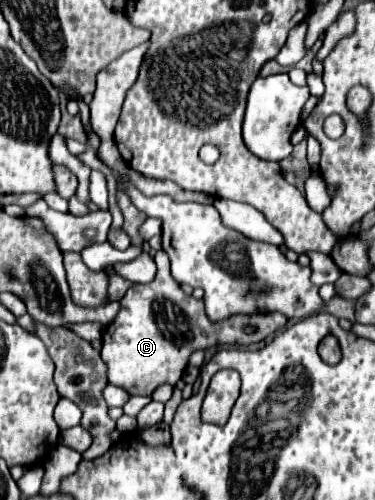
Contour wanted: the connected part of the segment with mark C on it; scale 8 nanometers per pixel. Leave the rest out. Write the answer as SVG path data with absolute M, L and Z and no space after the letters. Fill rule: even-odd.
M172 279L172 289L170 283L168 285L158 285L152 283L152 287L146 285L132 285L126 295L120 299L120 313L116 315L116 319L108 325L106 329L106 337L102 337L102 359L108 365L108 381L112 385L118 385L122 389L126 389L130 395L152 395L152 391L164 383L174 385L186 365L188 359L194 351L200 349L208 349L214 345L224 345L224 343L232 343L232 345L250 345L250 343L258 343L264 341L268 335L276 333L276 329L282 329L288 319L282 313L250 313L250 315L232 315L224 321L210 321L204 309L204 301L202 299L194 299L192 295L188 295L182 291L182 287ZM244 325L254 325L256 333L246 335L242 331Z

